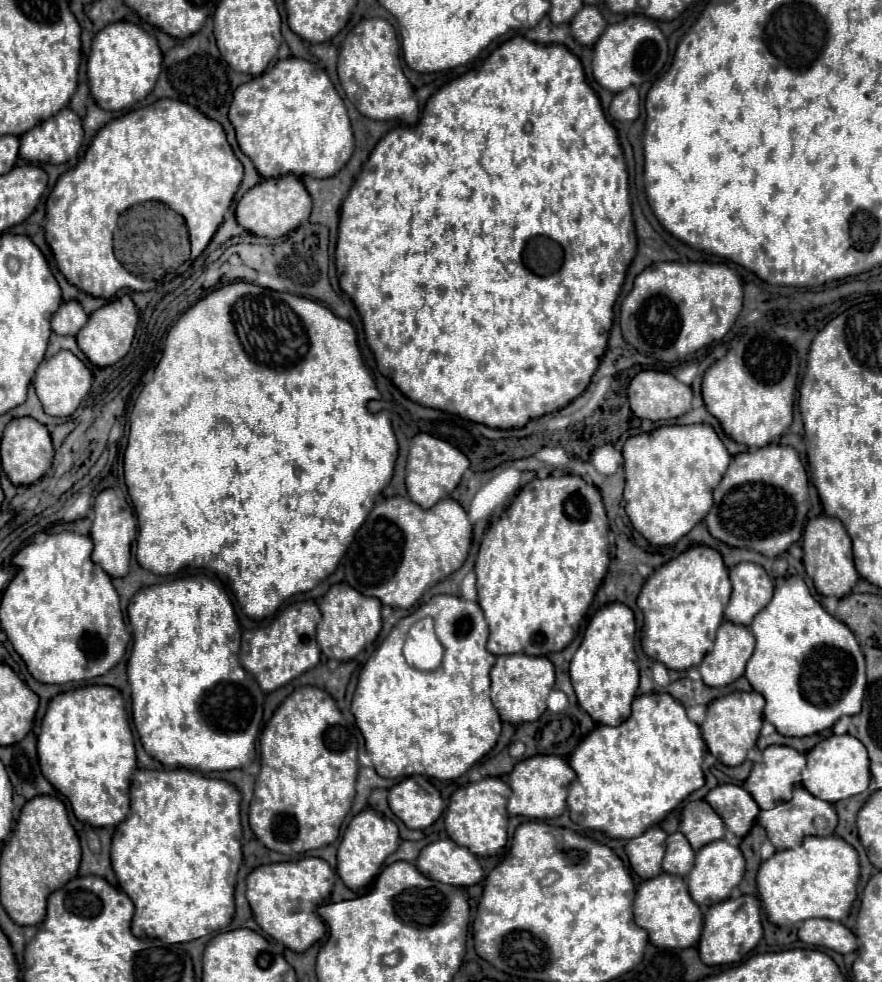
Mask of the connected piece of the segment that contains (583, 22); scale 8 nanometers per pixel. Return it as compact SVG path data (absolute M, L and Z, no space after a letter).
M587 4L571 20L571 34L579 44L593 46L597 42L597 38L603 34L605 26L607 26L607 22L603 20L603 16L597 10L597 6Z

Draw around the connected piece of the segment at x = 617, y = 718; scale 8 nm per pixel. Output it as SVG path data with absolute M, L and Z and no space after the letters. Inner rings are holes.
M611 602L591 618L579 650L571 658L569 674L579 706L597 724L617 726L631 714L631 702L639 686L639 664L633 650L636 631L633 610L621 602Z

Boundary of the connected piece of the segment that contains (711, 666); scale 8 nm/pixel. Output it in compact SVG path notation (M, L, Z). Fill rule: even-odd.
M725 620L715 638L715 646L703 662L699 672L707 686L727 686L745 672L745 664L755 648L755 636L747 626Z

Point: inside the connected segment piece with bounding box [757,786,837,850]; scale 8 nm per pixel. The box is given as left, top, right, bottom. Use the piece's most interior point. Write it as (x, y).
(787, 824)

